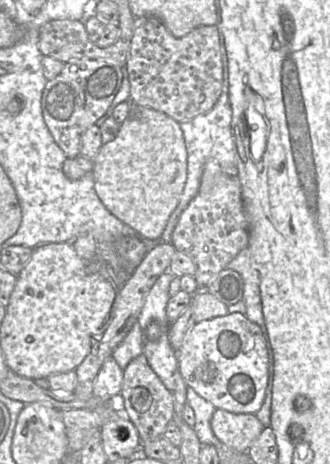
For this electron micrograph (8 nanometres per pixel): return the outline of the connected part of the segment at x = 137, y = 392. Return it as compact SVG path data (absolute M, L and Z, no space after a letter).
M143 354L134 358L123 369L122 388L117 398L114 398L113 404L135 425L141 443L163 437L168 423L174 416L173 394L155 374Z

